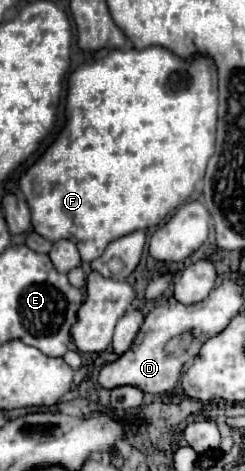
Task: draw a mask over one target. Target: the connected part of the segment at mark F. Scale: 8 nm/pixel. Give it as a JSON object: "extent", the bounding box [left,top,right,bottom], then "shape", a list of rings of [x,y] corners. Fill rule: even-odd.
{"extent":[19,46,217,262],"shape":[[[149,46],[145,50],[135,50],[130,48],[124,50],[112,50],[102,59],[97,59],[89,63],[81,64],[79,68],[75,68],[69,76],[67,82],[67,124],[65,128],[59,132],[57,140],[43,152],[43,156],[37,160],[37,164],[33,164],[29,170],[25,170],[25,174],[19,178],[19,188],[25,194],[25,200],[29,204],[31,210],[31,222],[33,228],[39,236],[47,238],[49,242],[57,242],[61,238],[73,240],[79,248],[81,260],[83,262],[93,262],[97,256],[101,256],[101,252],[107,248],[109,242],[135,232],[135,230],[147,230],[157,226],[169,212],[173,212],[177,206],[181,206],[183,202],[187,202],[187,198],[191,196],[195,182],[203,178],[205,174],[205,166],[207,160],[211,158],[211,154],[215,152],[215,126],[217,126],[217,72],[215,72],[215,64],[209,58],[197,58],[191,62],[175,56],[173,52],[159,48],[159,46]]]}

